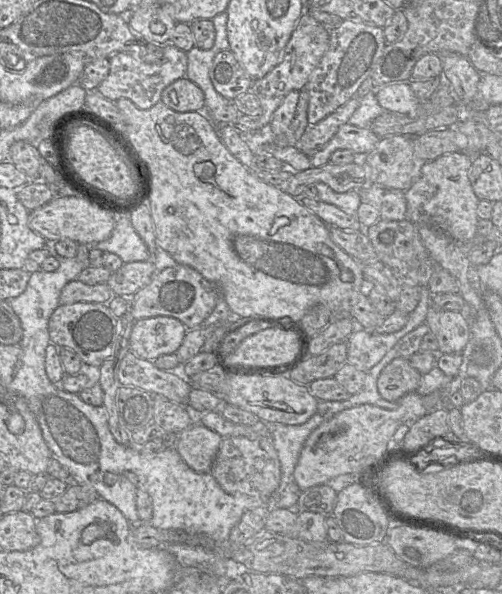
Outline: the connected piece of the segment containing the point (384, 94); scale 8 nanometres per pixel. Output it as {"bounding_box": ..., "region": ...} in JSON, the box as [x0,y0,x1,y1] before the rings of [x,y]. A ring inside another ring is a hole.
{"bounding_box":[376,82,420,114],"region":[[[394,82],[376,89],[376,99],[386,111],[407,114],[415,110],[420,101],[408,82]]]}

